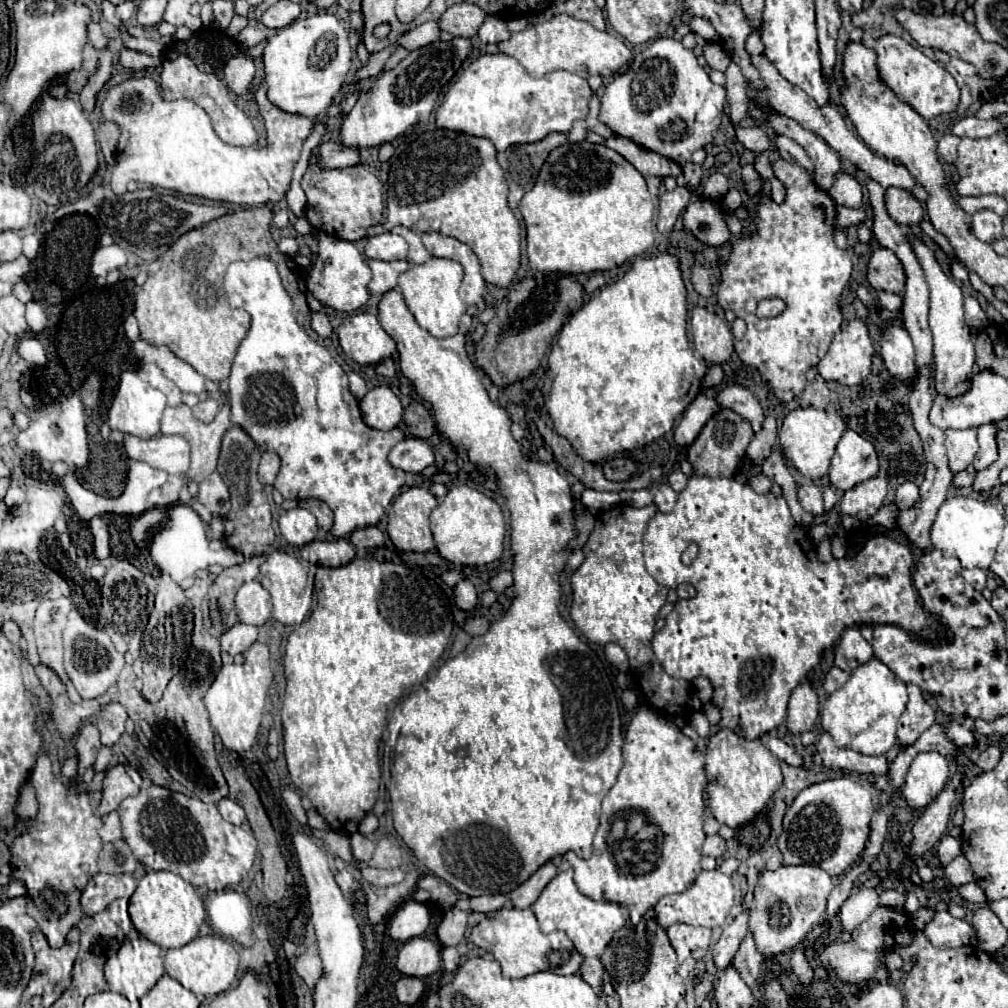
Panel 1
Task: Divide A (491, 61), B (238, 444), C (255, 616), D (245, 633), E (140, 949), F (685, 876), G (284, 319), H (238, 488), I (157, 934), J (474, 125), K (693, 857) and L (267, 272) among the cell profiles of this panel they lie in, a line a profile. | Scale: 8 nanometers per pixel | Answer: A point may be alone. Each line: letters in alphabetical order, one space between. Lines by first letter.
A J
B H
C
D
E
F K
G L
I

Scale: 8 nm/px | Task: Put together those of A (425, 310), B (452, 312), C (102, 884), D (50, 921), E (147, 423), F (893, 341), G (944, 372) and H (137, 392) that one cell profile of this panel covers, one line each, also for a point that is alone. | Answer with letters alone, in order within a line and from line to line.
A B
C
D
E H
F
G

